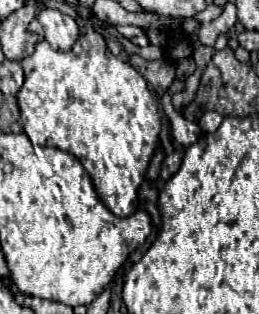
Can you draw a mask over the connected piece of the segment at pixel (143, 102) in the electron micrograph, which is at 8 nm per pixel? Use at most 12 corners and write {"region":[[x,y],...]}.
{"region":[[89,28],[39,40],[17,94],[31,144],[73,154],[115,216],[159,144],[145,78]]}

